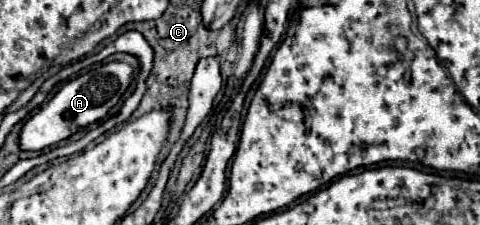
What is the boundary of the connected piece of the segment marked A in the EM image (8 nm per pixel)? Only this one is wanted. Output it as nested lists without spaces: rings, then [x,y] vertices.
[[[108,63],[102,67],[96,67],[88,73],[82,73],[70,81],[64,83],[64,87],[48,101],[44,103],[22,127],[18,143],[22,151],[42,151],[50,145],[60,143],[62,139],[68,139],[74,135],[80,127],[92,125],[106,117],[106,113],[122,99],[130,85],[132,69],[126,63]]]

